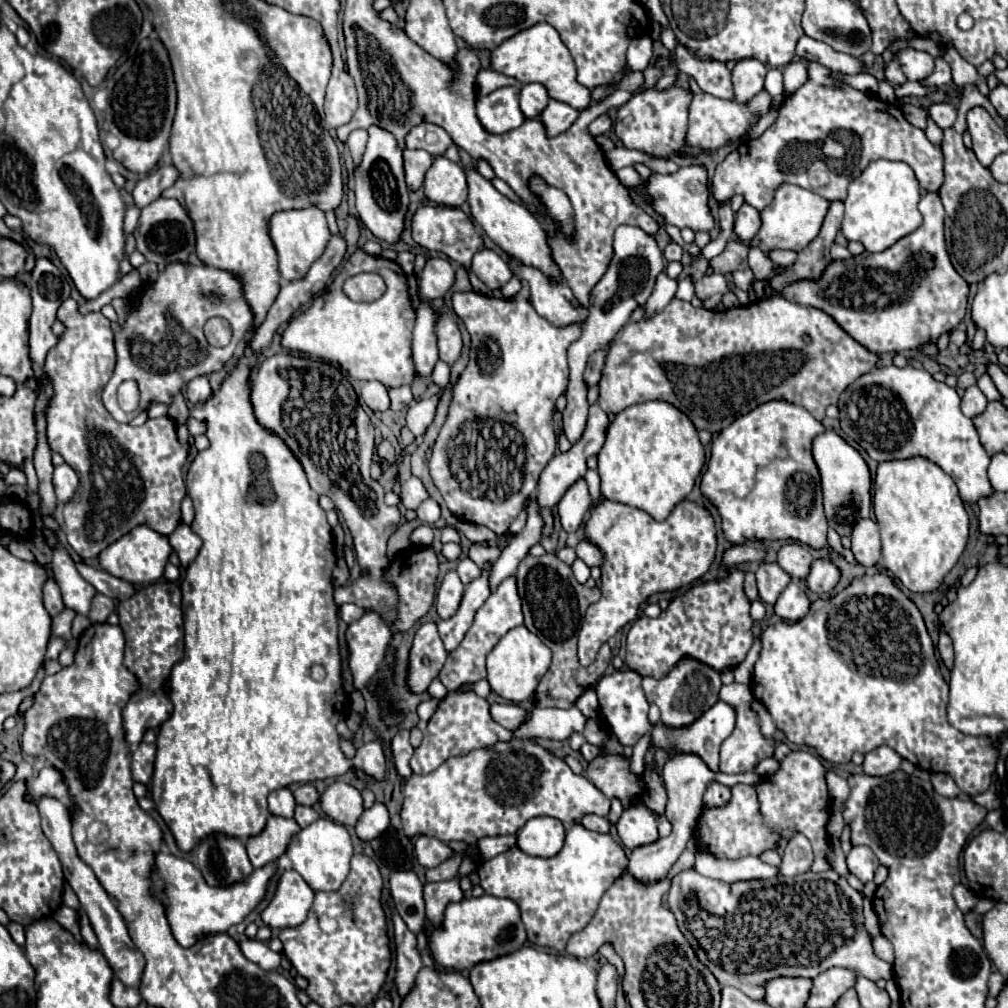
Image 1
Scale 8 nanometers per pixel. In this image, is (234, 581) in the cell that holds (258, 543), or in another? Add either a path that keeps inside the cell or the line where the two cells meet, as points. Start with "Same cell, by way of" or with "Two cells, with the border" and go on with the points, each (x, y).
Same cell, by way of (234, 551), (237, 569)

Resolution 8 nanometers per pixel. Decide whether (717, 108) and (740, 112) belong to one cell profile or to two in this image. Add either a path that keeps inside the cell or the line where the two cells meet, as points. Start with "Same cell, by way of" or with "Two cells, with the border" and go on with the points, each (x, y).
Same cell, by way of (728, 110)

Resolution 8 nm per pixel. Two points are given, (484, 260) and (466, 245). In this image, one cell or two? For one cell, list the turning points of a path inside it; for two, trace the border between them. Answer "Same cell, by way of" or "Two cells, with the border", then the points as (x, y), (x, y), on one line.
Two cells, with the border (486, 249), (475, 253), (470, 269), (489, 289), (493, 290)

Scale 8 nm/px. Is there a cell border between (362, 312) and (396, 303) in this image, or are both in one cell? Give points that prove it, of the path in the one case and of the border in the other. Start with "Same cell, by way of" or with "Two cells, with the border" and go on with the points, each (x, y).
Same cell, by way of (379, 310)

